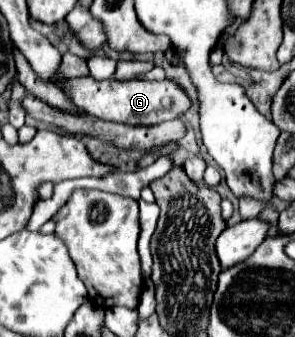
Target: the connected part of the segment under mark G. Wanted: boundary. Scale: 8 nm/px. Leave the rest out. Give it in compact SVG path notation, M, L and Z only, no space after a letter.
M91 76L69 80L69 92L81 110L109 122L123 122L129 126L153 126L165 120L175 120L191 108L191 100L175 80L139 82L139 80L95 80Z

